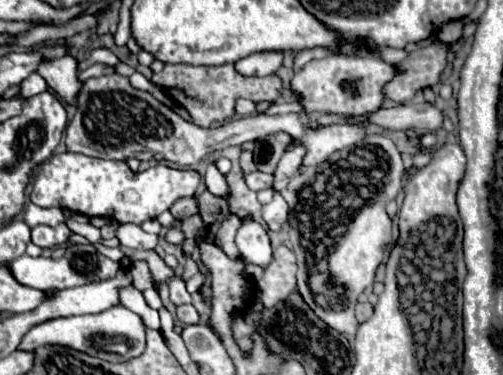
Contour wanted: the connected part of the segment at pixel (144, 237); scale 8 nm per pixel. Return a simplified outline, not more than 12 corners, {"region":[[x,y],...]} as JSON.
{"region":[[120,224],[116,236],[122,246],[154,250],[158,234],[136,224]]}

